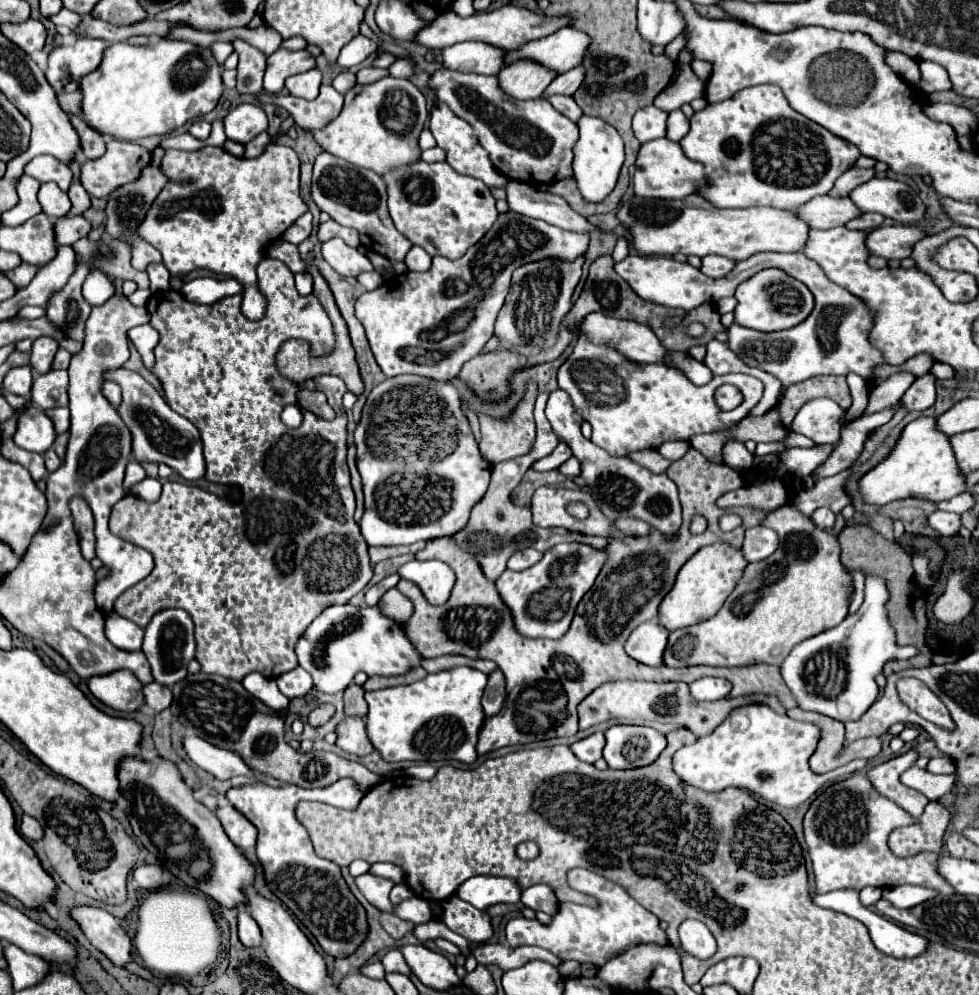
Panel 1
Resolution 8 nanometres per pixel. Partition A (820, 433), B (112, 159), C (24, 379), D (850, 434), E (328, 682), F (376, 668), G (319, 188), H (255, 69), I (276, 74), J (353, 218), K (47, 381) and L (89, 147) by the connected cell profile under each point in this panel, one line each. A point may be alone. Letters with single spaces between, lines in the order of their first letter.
A
B
C
D
E F
G J
H
I
K
L

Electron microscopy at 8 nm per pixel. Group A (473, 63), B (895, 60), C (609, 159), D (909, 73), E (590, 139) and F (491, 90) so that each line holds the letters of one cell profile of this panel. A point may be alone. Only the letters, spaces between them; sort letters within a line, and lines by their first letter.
A
B D
C E
F

